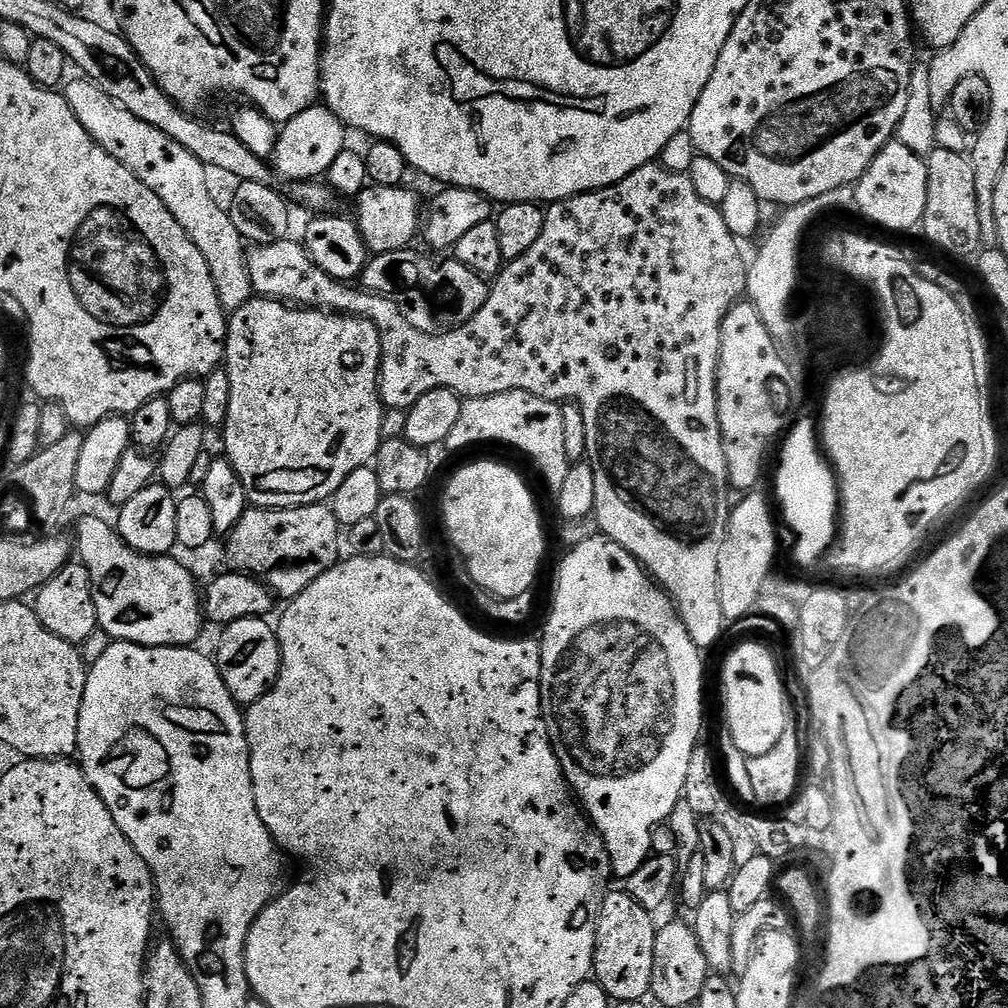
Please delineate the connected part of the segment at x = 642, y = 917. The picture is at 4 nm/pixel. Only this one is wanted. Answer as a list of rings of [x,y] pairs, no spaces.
[[[626,890],[609,891],[600,908],[600,917],[596,923],[596,949],[592,959],[592,971],[597,984],[606,990],[606,994],[616,1002],[643,1001],[652,991],[654,978],[654,942],[658,924],[655,924],[653,913],[647,912],[641,904]]]

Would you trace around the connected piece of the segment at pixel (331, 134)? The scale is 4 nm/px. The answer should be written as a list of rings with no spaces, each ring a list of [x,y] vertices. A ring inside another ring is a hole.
[[[313,106],[302,110],[298,118],[287,121],[280,128],[280,137],[276,144],[274,167],[288,182],[316,182],[327,177],[334,158],[346,151],[343,142],[346,125],[326,106]]]

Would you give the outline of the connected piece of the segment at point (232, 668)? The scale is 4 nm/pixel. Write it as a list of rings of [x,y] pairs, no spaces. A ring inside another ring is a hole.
[[[251,616],[227,625],[222,634],[222,646],[218,646],[214,657],[226,690],[241,706],[258,702],[272,687],[280,673],[280,643],[276,629],[267,619]]]

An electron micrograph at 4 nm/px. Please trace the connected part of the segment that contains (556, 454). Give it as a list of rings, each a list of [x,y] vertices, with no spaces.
[[[503,392],[493,396],[479,396],[473,400],[465,399],[460,406],[458,422],[454,430],[450,430],[450,438],[444,440],[443,447],[460,452],[483,440],[497,440],[500,444],[509,444],[525,452],[540,467],[545,482],[552,490],[559,490],[562,482],[566,482],[570,462],[566,458],[562,414],[557,401],[538,398],[529,392]]]

